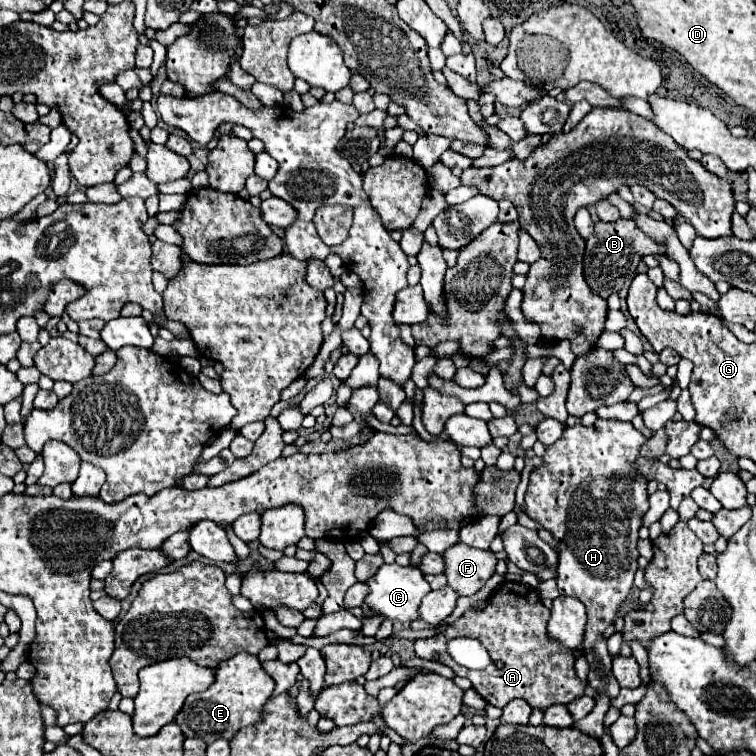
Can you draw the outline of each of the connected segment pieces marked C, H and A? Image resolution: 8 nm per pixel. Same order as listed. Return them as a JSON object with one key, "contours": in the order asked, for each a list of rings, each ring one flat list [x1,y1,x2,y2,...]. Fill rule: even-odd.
{"contours":[[[383,564,373,578,367,580,371,592,365,598,365,604,393,622,413,622,419,616,419,606,425,594,431,592,429,582,415,566,399,566,399,564]],[[595,420,593,426,585,428,581,424,573,428,565,428,561,440,551,444,543,454,543,464,531,472,531,482,525,494,527,514,543,524,559,544,559,566,557,566,557,584,563,596,577,596,587,608,587,630,583,648,589,650,585,654,587,662,591,664,589,670,589,686,593,686,599,696,595,698,595,708,589,716,581,718,573,724,573,728,601,738,605,734,603,718,609,710,609,698,619,696,619,684,611,672,611,656,607,652,607,642,603,632,613,624,617,618,617,610,625,596,633,586,633,576,637,572,637,530,641,526,641,518,647,512,647,478,637,470,637,458,641,446,647,438,633,428,631,422,621,420]],[[503,582,491,596,485,610,467,610,455,624,451,624,443,634,435,638,417,638,415,656,429,660,437,654,437,660,453,668,457,676,469,678,473,690,477,690,489,704,503,708,515,698,523,698,531,708,549,708,553,704,569,704,571,700,583,696,587,682,579,680,575,674,573,652,551,640,547,634,547,620,551,612,543,606,537,590,521,582],[453,638,475,638,479,640,489,656,491,664,485,670,469,670,457,664,449,652,447,642]]]}

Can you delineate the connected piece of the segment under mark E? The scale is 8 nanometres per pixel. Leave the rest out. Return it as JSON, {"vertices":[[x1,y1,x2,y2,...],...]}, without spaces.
{"vertices":[[249,652,235,654,233,658,225,660,225,664,219,664,215,672,215,682,211,684,209,690,201,694,191,694,185,700,185,706,177,714,175,722,181,726,187,738,199,738,205,740,207,744,219,738,231,740,241,728,255,726,257,722,261,722,263,706,273,694,273,688,275,688,273,678,265,674,255,654]]}

